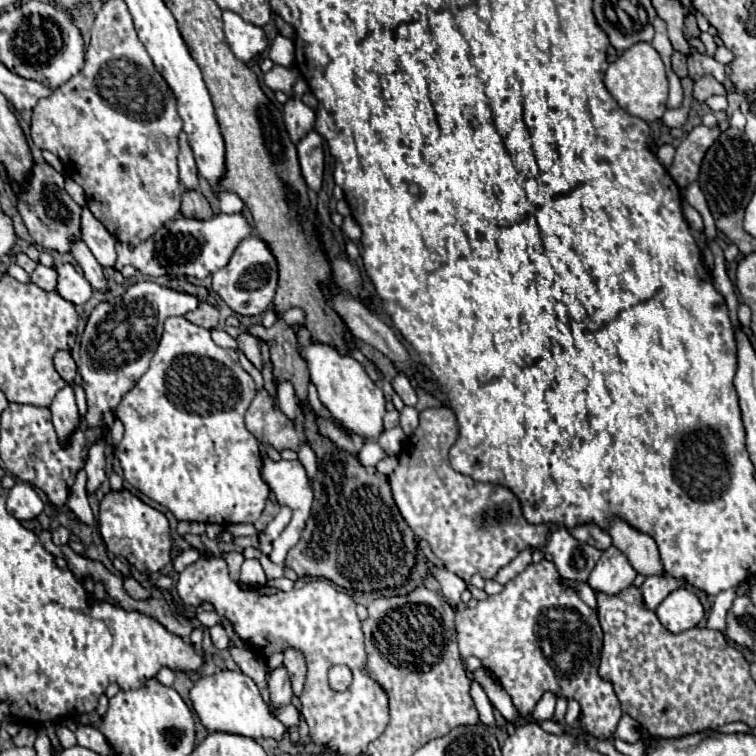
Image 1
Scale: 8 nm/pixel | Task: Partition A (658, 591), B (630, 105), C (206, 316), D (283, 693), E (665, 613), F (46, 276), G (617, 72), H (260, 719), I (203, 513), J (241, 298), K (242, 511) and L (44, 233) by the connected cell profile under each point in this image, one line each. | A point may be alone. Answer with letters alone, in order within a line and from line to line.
A
B G
C
D
E
F
H
I K
J
L

